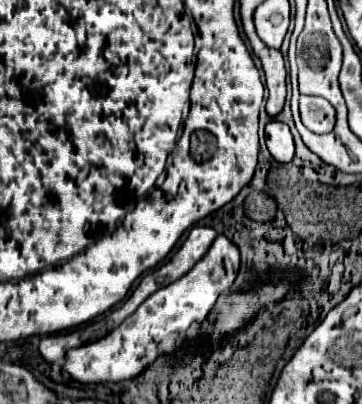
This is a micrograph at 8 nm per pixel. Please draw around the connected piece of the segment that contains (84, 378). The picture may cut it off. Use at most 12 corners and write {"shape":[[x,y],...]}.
{"shape":[[217,235],[185,277],[103,339],[69,349],[81,385],[135,379],[209,317],[239,249]]}

